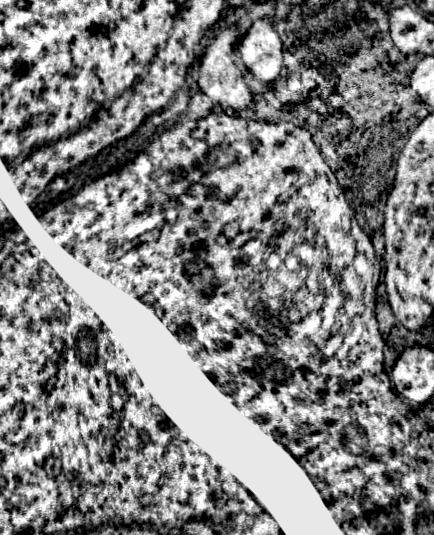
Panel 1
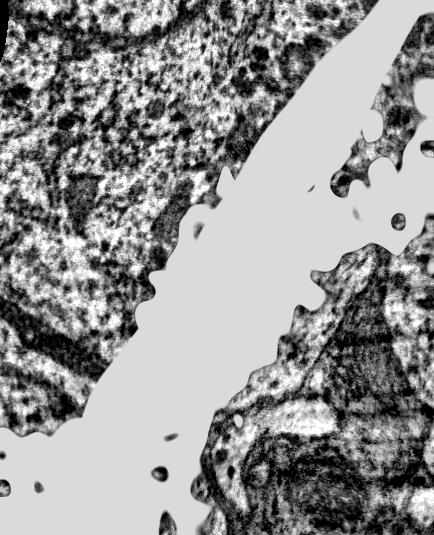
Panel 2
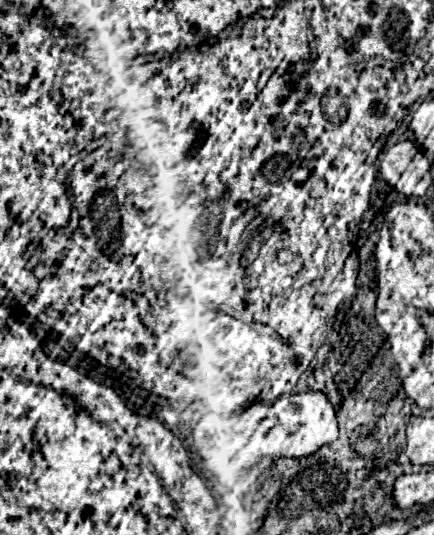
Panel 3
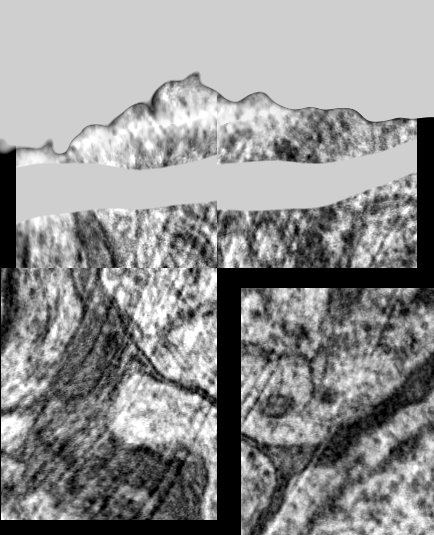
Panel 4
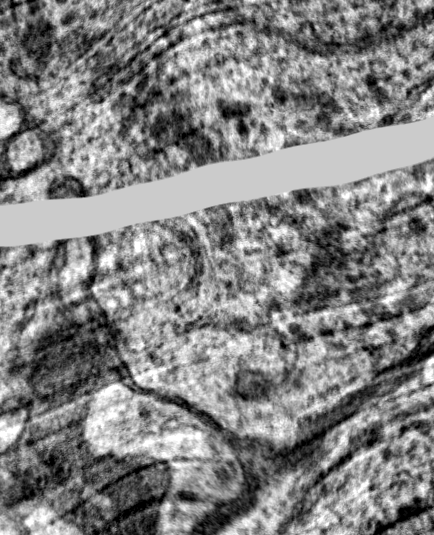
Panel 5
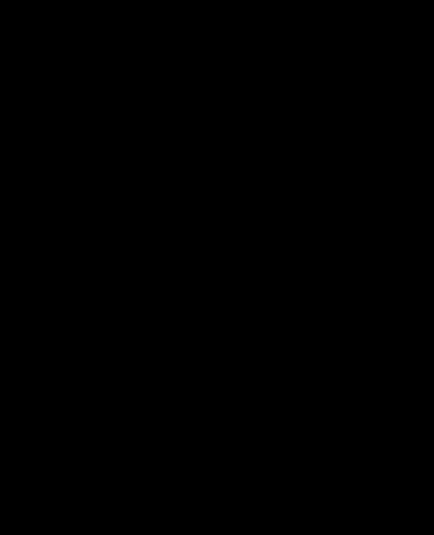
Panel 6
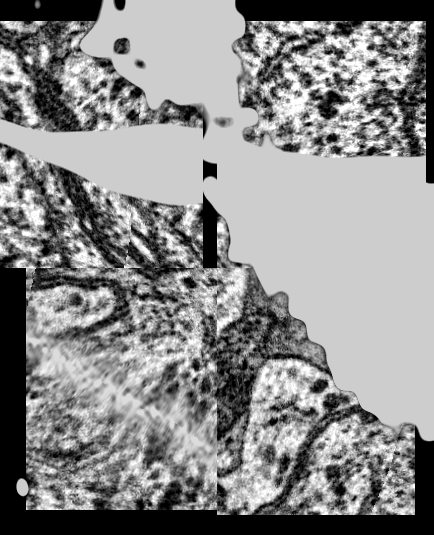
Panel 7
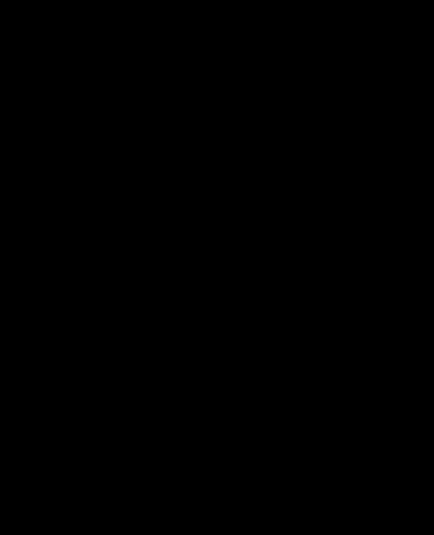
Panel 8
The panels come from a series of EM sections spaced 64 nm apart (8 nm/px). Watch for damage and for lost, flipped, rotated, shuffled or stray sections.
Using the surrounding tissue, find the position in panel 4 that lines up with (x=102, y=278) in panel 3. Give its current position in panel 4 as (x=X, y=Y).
(x=360, y=319)

